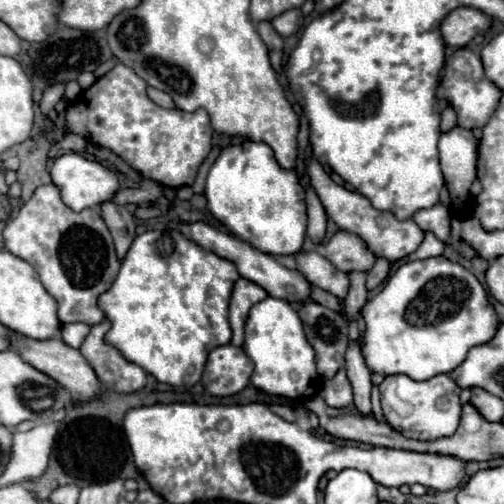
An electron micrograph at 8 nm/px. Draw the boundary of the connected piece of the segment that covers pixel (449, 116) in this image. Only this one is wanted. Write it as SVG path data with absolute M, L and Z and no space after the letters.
M445 108L441 114L441 130L449 132L457 124L457 114L451 108Z

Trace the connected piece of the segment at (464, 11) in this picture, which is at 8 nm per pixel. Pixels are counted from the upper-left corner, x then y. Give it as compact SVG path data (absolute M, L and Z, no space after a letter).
M455 8L441 22L441 36L447 46L463 48L475 34L487 34L491 18L477 8Z

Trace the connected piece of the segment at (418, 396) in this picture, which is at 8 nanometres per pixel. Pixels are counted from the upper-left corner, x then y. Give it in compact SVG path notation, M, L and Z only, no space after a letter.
M395 374L387 376L381 382L379 390L385 420L403 436L413 440L437 440L441 436L451 436L457 430L461 416L459 404L461 388L447 374L439 374L425 382L415 382L409 376Z

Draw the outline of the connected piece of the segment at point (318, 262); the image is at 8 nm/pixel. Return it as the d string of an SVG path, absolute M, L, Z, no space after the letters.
M301 250L295 256L295 260L297 260L297 272L301 272L309 280L309 284L323 288L337 298L347 296L347 290L349 290L347 274L333 268L333 264L329 264L329 260L325 260L319 252Z

